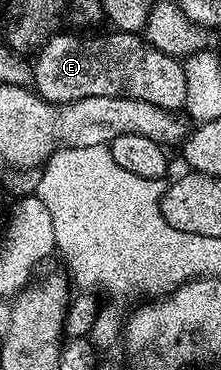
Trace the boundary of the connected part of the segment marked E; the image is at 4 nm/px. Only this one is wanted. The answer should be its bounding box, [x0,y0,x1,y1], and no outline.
[30,32,186,110]

